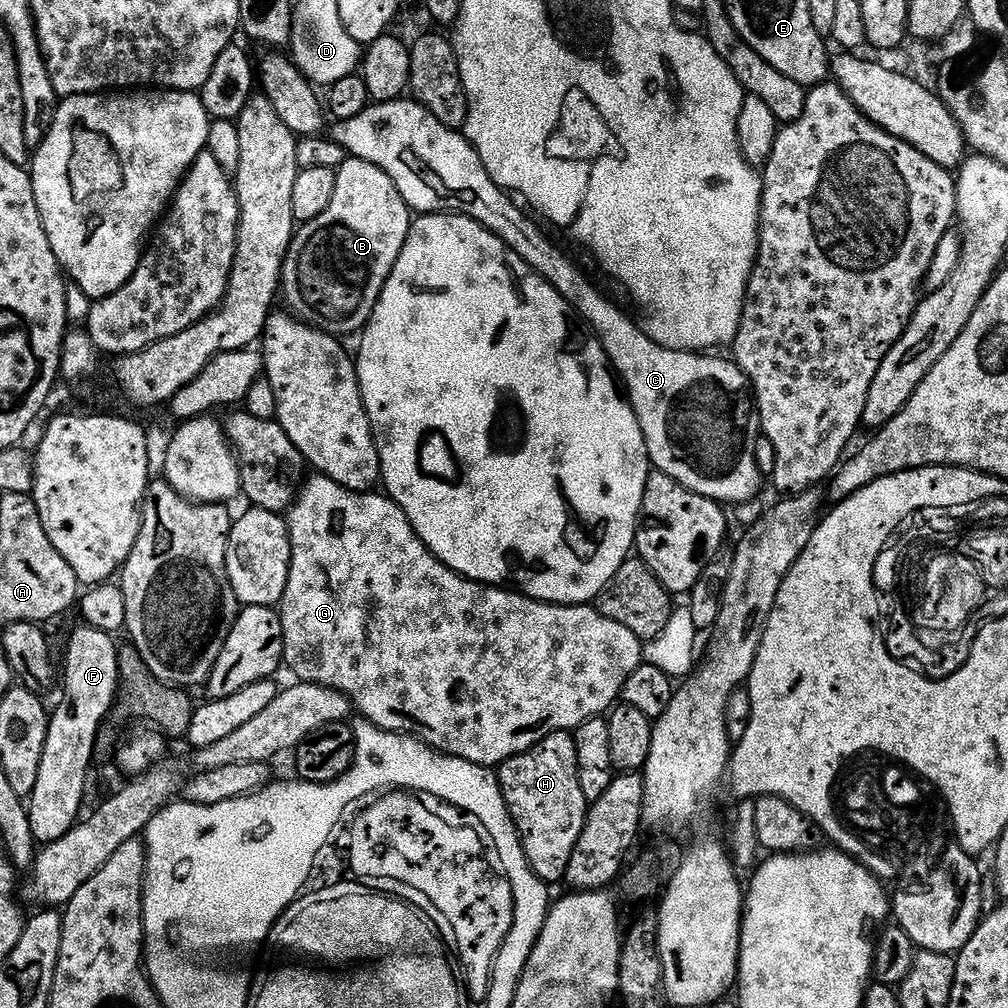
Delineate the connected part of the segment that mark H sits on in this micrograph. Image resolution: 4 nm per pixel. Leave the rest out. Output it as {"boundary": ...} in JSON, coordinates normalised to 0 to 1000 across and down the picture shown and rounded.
{"boundary":[[[553,726],[543,731],[538,742],[508,750],[495,759],[492,767],[496,782],[499,784],[501,801],[504,807],[506,806],[513,826],[518,831],[521,831],[524,825],[528,825],[528,821],[524,821],[528,813],[520,813],[524,806],[532,806],[532,810],[540,806],[540,810],[552,810],[552,813],[560,813],[560,810],[563,810],[567,817],[575,813],[575,819],[578,822],[583,816],[585,796],[581,794],[578,775],[566,758],[566,736],[567,732],[564,727]]]}

